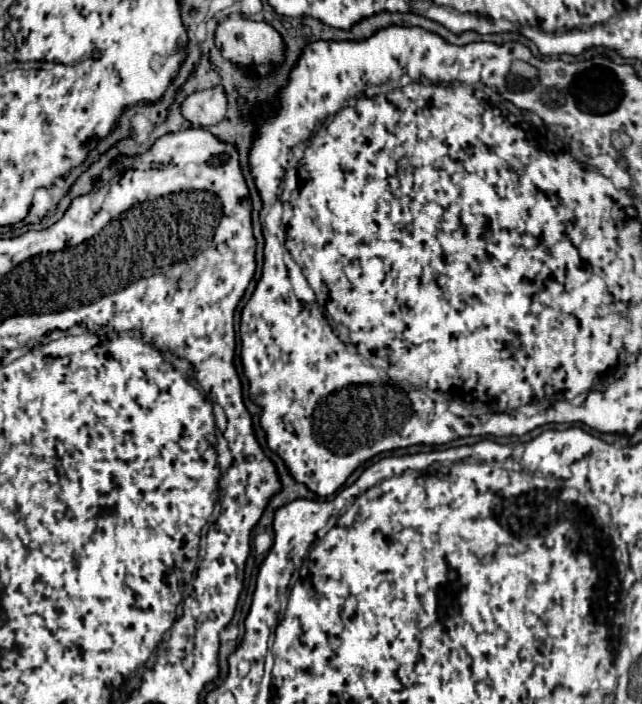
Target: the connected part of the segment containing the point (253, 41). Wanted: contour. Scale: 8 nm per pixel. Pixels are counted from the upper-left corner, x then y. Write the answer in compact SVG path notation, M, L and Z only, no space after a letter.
M231 15L215 29L215 47L233 63L239 65L257 65L257 71L265 75L269 71L271 63L283 61L283 41L281 35L269 27L267 23L255 23L251 19L245 19L241 15Z

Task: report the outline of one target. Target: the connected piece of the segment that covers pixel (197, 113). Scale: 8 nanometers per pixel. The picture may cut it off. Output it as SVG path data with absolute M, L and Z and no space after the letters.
M217 87L217 91L191 93L181 103L181 113L191 121L193 127L209 127L219 123L225 117L225 109L227 99L221 87Z

